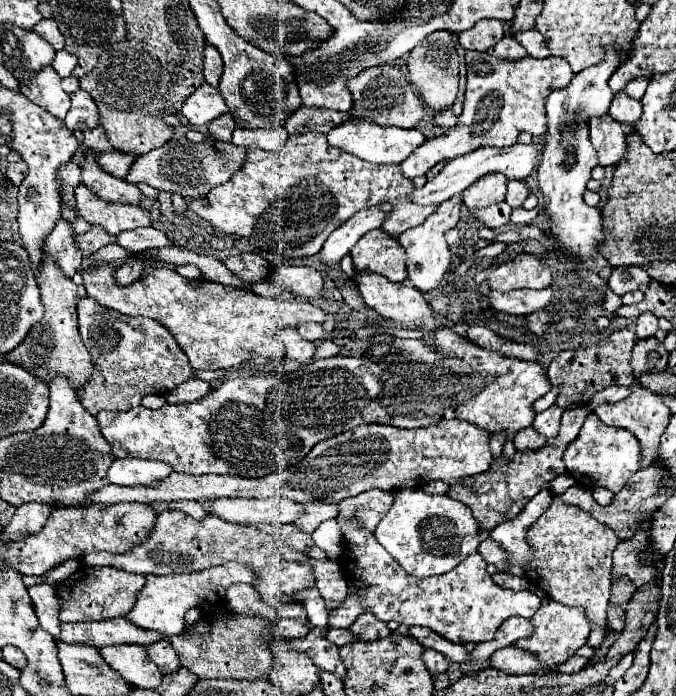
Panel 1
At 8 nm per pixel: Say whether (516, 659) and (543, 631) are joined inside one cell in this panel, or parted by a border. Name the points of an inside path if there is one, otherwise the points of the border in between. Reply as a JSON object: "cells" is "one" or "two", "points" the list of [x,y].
{"cells":"two","points":[[514,645],[516,646],[516,648],[531,652],[532,654],[534,654],[534,656],[538,657],[540,667],[539,670],[536,670],[536,673]]}

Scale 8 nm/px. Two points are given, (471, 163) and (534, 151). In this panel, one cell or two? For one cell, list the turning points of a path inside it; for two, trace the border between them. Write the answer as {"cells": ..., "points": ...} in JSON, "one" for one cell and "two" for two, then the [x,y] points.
{"cells":"one","points":[[472,164]]}

